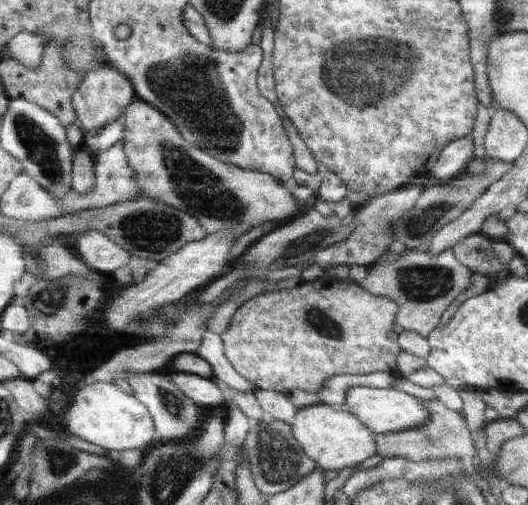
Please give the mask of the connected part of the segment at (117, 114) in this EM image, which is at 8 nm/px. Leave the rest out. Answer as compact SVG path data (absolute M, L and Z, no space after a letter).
M105 63L101 67L97 67L95 71L89 71L71 97L71 104L77 113L82 135L84 137L95 135L97 131L101 131L105 125L109 125L113 121L125 123L124 108L135 97L131 81L123 73L119 73L115 67Z

